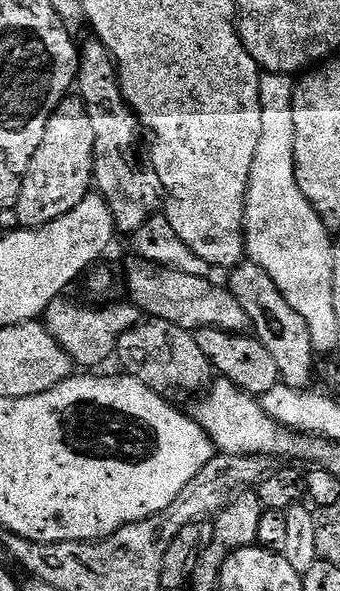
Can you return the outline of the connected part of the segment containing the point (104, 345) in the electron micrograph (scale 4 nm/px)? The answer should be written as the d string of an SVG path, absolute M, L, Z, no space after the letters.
M63 296L57 298L52 304L48 304L44 315L44 325L46 331L58 341L60 348L64 348L64 352L68 352L68 356L78 368L102 366L109 358L111 361L118 349L120 336L136 328L144 318L140 307L129 300L85 306L82 302L69 302L68 299L69 297Z

